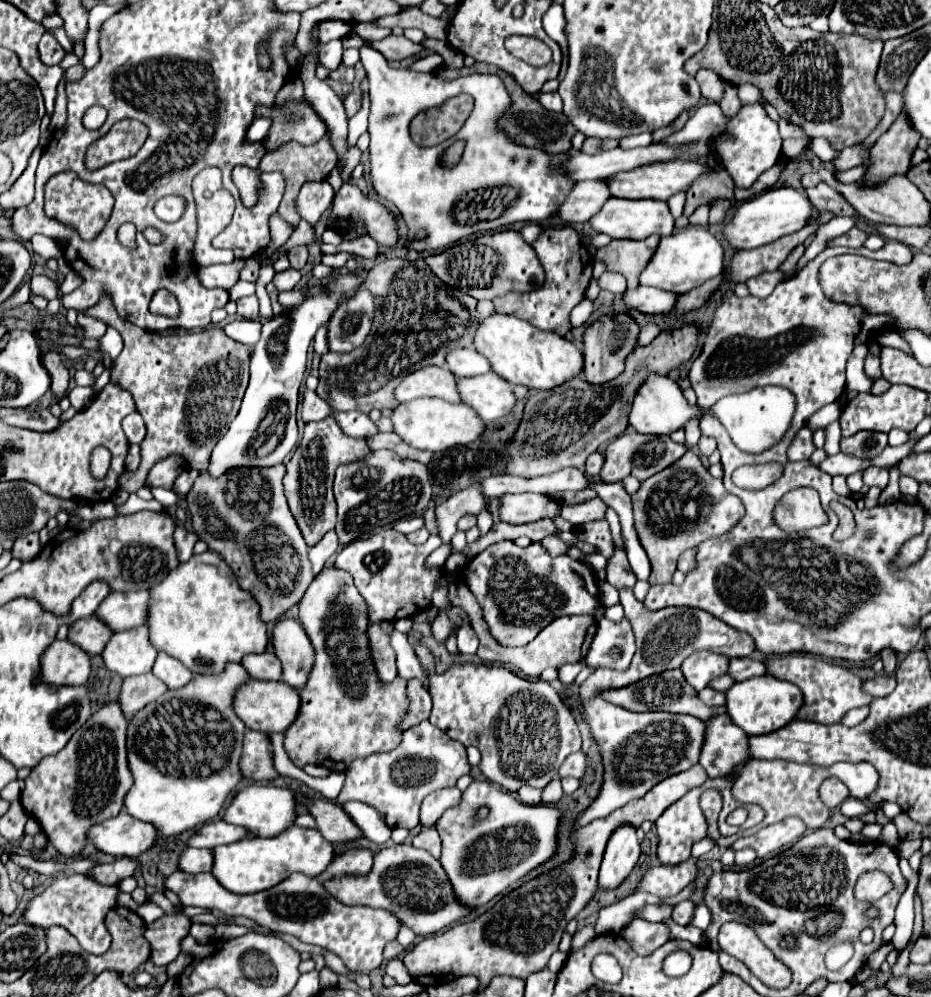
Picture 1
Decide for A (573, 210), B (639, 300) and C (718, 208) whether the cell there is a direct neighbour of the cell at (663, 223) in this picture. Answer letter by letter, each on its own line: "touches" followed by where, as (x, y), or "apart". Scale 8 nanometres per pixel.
A: touches (600, 208)
B: apart
C: apart

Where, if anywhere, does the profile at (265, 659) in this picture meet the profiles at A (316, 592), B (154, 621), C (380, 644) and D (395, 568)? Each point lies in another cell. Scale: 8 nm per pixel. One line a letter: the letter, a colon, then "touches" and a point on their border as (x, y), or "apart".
A: apart
B: touches (252, 653)
C: apart
D: apart

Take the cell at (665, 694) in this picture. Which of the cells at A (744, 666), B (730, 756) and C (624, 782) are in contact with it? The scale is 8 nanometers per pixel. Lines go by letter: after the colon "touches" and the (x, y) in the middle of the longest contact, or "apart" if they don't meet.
A: apart
B: touches (715, 715)
C: touches (652, 710)

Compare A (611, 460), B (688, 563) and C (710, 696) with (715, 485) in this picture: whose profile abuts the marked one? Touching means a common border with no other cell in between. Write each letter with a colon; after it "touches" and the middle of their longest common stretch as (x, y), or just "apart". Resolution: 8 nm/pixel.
A: touches (665, 467)
B: touches (681, 553)
C: apart

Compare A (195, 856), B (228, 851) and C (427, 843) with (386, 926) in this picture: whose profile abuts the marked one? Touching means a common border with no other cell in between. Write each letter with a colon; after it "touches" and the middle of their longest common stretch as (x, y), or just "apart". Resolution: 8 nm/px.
A: touches (194, 873)
B: touches (274, 884)
C: apart

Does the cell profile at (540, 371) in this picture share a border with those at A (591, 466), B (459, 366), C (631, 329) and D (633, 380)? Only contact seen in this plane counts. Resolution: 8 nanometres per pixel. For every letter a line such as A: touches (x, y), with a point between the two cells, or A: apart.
A: apart
B: touches (484, 355)
C: touches (584, 365)
D: touches (556, 386)

